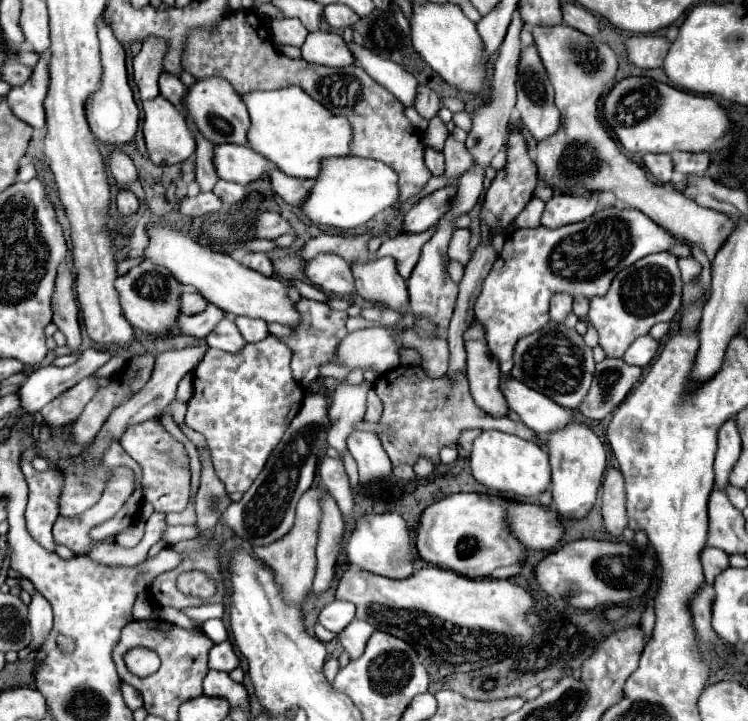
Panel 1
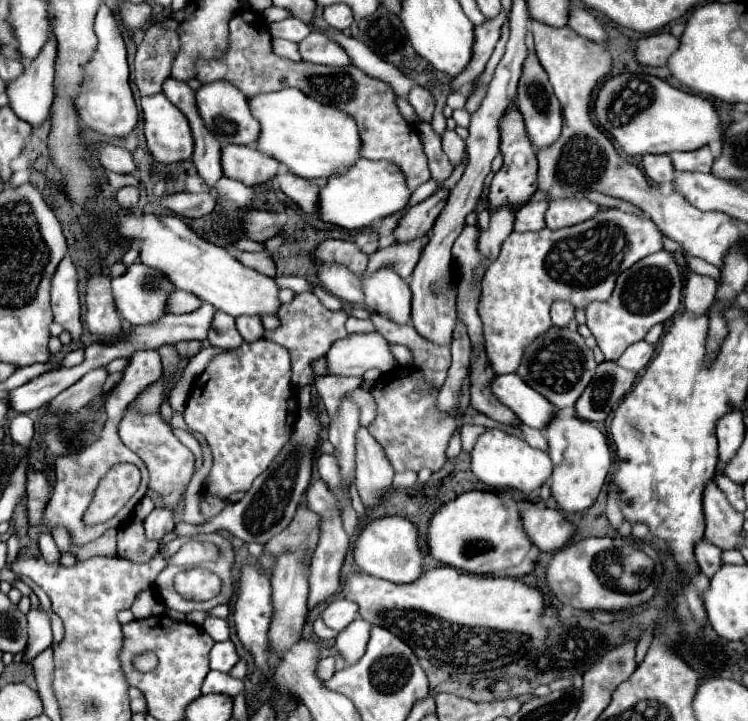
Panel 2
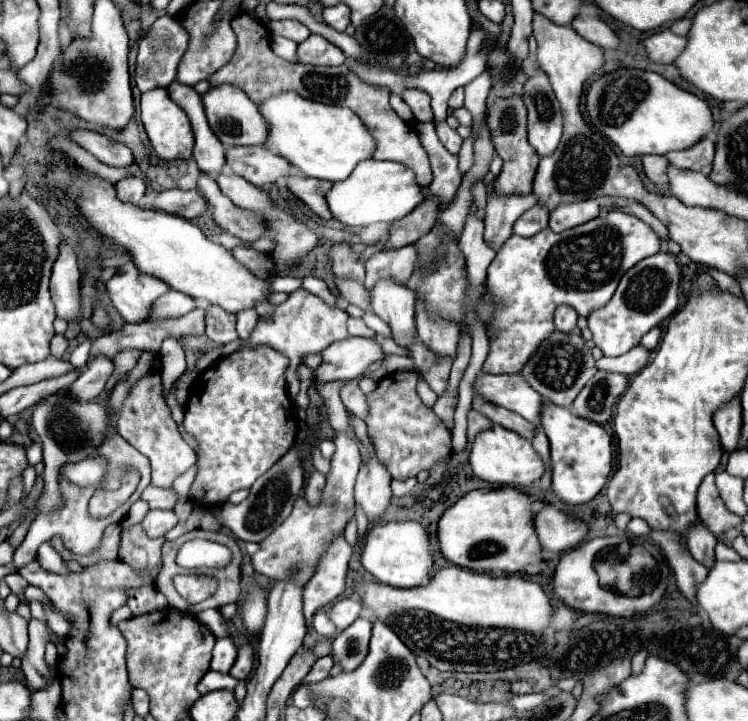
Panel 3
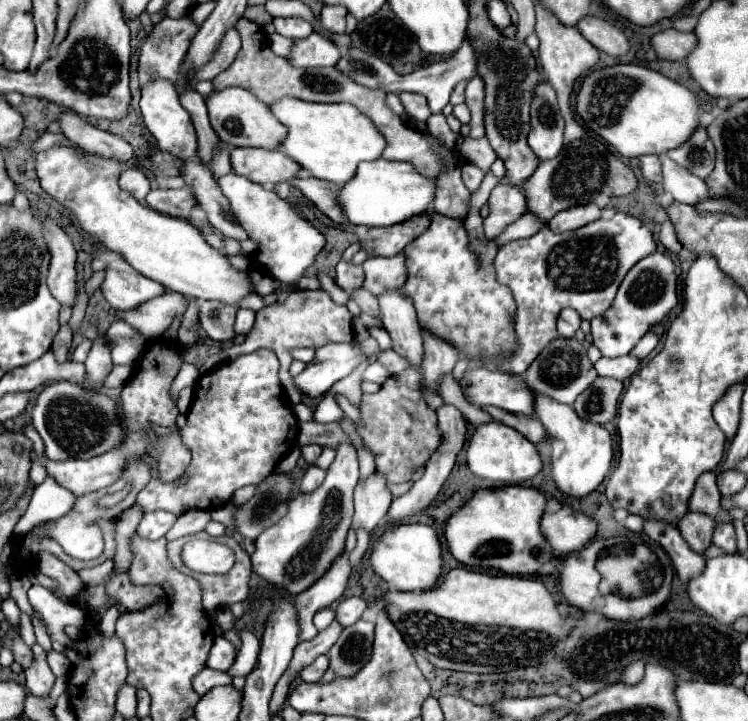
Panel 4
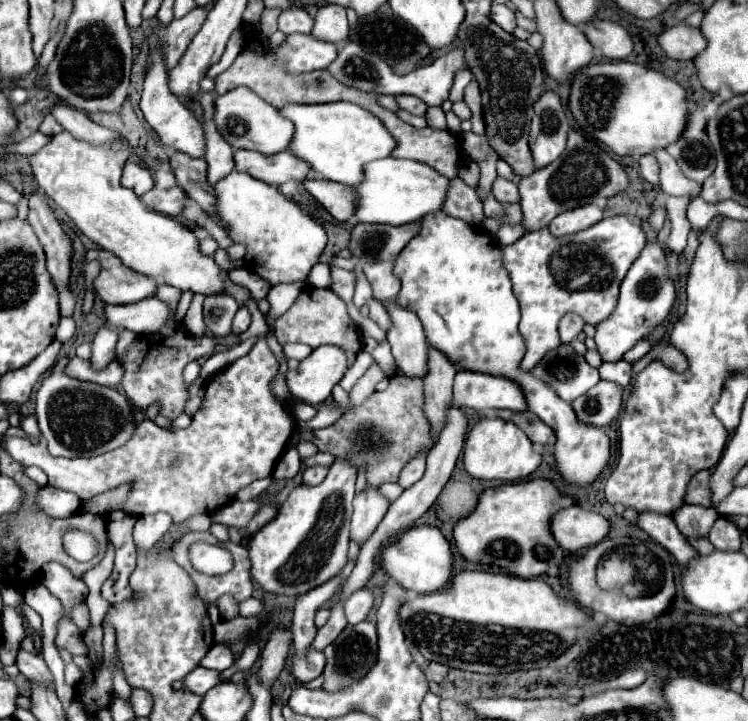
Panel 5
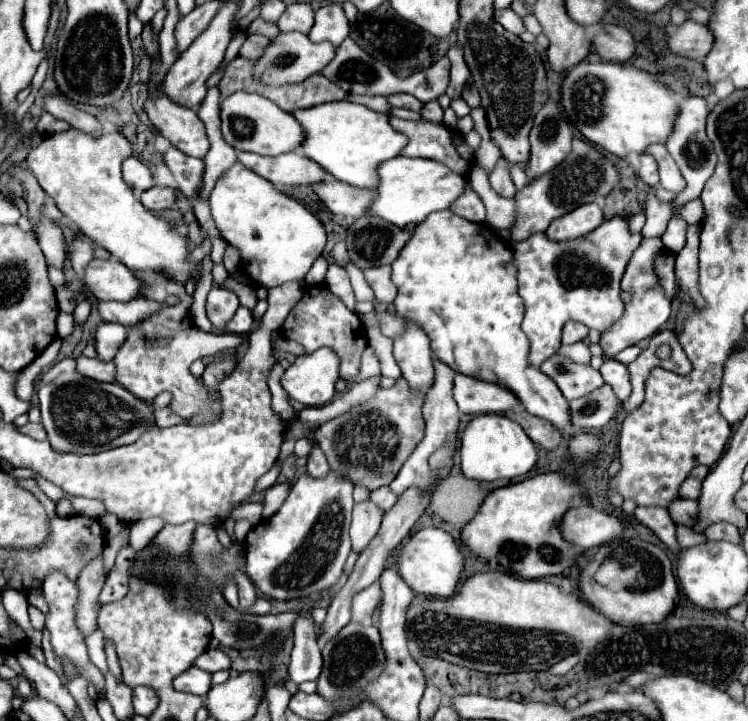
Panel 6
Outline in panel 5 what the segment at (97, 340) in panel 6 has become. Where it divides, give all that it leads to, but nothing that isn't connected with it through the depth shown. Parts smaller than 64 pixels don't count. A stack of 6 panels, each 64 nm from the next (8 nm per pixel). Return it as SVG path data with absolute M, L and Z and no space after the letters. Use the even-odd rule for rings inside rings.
M104 326L98 330L98 334L94 336L92 342L92 356L90 356L90 364L94 370L104 370L112 360L114 360L114 346L118 340L118 330Z

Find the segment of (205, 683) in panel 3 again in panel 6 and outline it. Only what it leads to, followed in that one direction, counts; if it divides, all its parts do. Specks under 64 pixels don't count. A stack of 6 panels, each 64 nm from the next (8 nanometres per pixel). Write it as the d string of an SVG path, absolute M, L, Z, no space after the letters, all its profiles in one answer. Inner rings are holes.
M196 666L188 668L188 672L182 672L176 680L174 680L174 688L180 692L190 692L190 694L198 694L198 696L206 696L208 690L212 686L212 674L204 672Z

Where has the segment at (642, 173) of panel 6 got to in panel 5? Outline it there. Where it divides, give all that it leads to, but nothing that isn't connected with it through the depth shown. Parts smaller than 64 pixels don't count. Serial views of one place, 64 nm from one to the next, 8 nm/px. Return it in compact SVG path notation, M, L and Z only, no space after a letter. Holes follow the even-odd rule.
M652 154L640 158L640 174L642 174L642 178L644 178L646 182L650 182L650 184L654 184L654 186L658 184L660 168L658 168L658 162L656 162L656 158L654 158Z

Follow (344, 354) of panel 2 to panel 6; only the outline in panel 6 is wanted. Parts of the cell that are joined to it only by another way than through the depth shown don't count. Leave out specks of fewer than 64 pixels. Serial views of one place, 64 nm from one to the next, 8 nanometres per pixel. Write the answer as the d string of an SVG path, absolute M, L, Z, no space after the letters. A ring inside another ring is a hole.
M332 348L298 356L282 376L282 388L302 406L324 406L332 400L332 386L340 378L340 358Z

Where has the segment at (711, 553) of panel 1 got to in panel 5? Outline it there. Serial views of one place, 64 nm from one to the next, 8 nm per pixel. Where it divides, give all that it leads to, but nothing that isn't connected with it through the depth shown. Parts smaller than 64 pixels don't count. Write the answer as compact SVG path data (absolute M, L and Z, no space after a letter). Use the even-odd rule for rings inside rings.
M684 504L674 514L676 526L688 540L706 538L716 518L718 518L718 512L714 508L702 508L702 506L690 506L690 504Z

